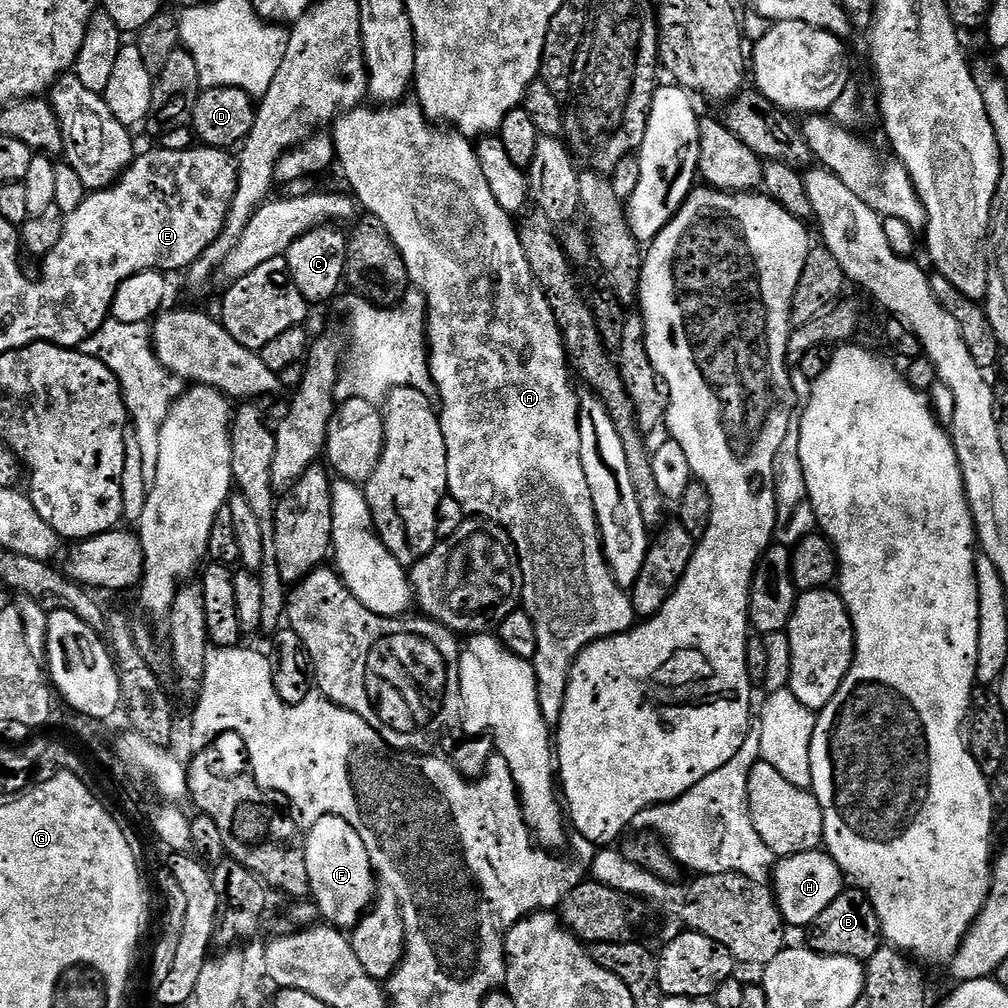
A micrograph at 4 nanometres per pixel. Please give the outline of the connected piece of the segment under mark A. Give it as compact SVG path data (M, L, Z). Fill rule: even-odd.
M397 102L387 106L371 106L372 108L357 106L347 109L336 117L330 135L336 150L338 168L340 164L349 186L352 187L351 195L355 197L359 207L367 215L378 218L378 222L386 226L386 234L394 238L394 246L398 246L406 262L409 281L415 287L417 284L424 291L422 300L426 305L428 369L431 370L436 383L442 438L446 438L448 492L460 503L462 510L469 517L492 520L495 524L500 524L508 531L508 537L512 539L512 546L520 558L520 569L524 575L524 585L520 595L522 608L530 614L536 631L536 653L531 661L536 671L538 706L542 706L542 718L545 722L549 726L555 726L560 723L564 691L568 685L568 671L576 661L576 656L582 654L582 650L596 640L616 636L619 632L629 632L637 623L638 617L632 605L631 595L620 587L614 578L611 566L608 565L607 558L604 557L604 546L600 543L600 527L594 510L594 498L590 498L586 470L582 470L580 396L578 391L576 392L577 385L570 371L564 339L558 330L558 322L550 310L550 302L546 302L543 290L537 288L532 279L530 262L526 262L526 250L522 250L517 221L506 210L502 210L502 206L498 206L498 198L494 198L494 193L486 183L486 174L482 174L482 166L476 157L473 141L467 136L461 136L459 131L433 126L424 115L424 109L419 103L408 103Z

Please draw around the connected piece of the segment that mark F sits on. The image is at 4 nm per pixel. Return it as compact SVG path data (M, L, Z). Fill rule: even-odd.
M323 816L307 829L304 849L311 903L318 906L321 917L331 927L337 930L355 928L378 892L378 877L372 871L370 854L366 854L358 830L341 816Z

